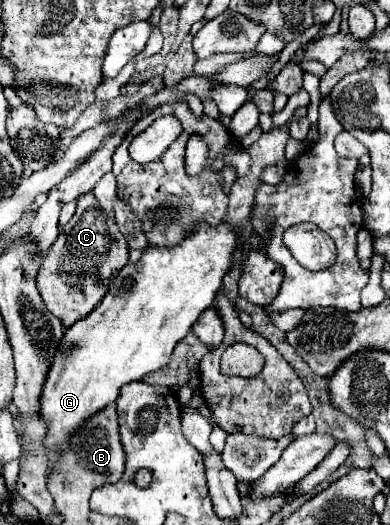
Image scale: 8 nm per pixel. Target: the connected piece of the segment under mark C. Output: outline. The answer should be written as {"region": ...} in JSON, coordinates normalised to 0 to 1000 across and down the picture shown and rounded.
{"region":[[[221,366],[200,377],[195,408],[164,430],[164,442],[149,446],[144,461],[123,476],[97,526],[92,545],[118,579],[118,587],[154,606],[164,621],[185,621],[195,610],[215,606],[236,587],[256,575],[256,564],[277,552],[277,541],[297,518],[328,495],[328,469],[323,453],[303,438],[287,411],[277,411],[246,373]]]}

